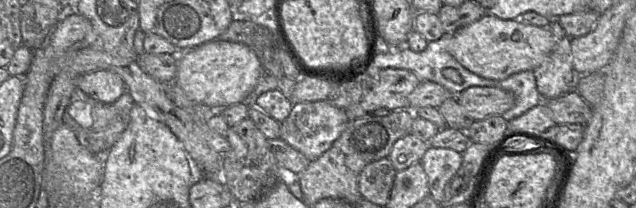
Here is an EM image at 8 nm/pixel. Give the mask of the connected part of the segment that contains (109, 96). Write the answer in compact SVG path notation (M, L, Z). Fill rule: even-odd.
M97 70L80 75L77 86L91 98L105 104L114 103L125 93L122 78L109 70Z

